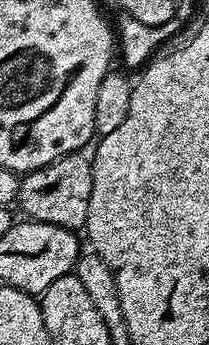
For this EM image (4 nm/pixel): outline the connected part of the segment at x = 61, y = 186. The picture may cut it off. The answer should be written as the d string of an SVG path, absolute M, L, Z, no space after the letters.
M84 153L68 154L38 170L31 170L21 179L17 202L26 219L62 226L77 232L87 220L87 208L91 204L93 163Z

